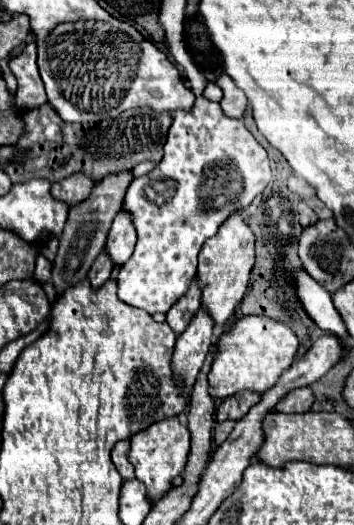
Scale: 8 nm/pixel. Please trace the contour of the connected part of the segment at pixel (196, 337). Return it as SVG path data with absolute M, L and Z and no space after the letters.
M198 310L192 322L188 324L188 328L178 336L174 356L172 356L172 366L176 374L184 376L182 386L186 396L190 394L196 376L204 364L204 358L212 346L212 336L214 336L212 318L208 318L204 310Z

